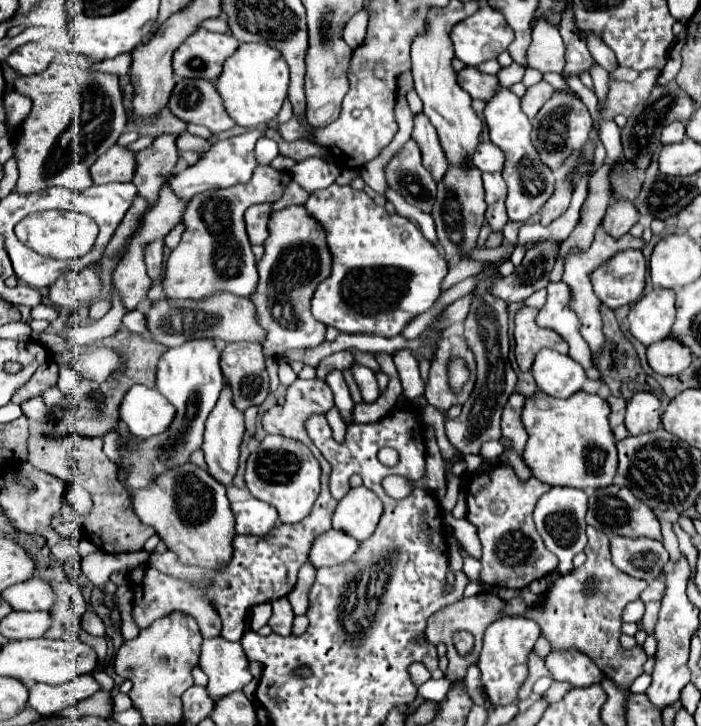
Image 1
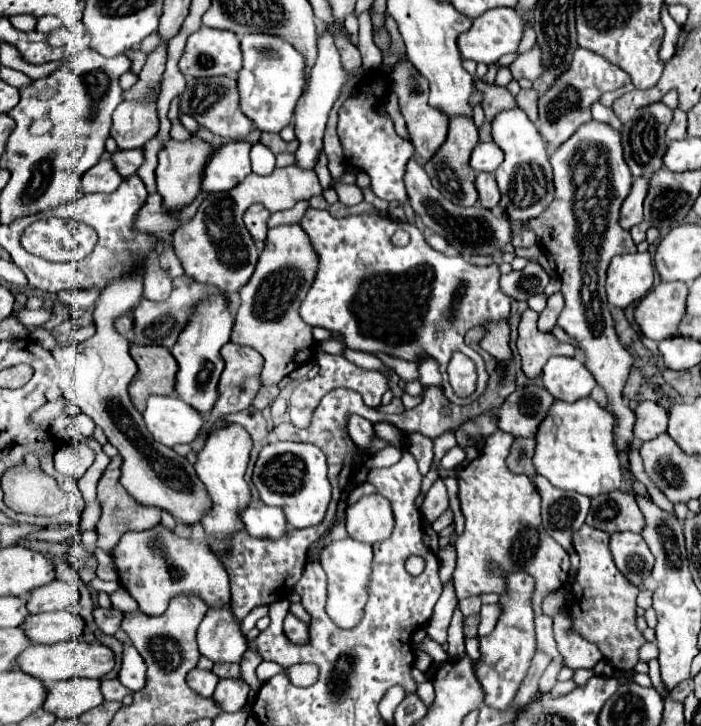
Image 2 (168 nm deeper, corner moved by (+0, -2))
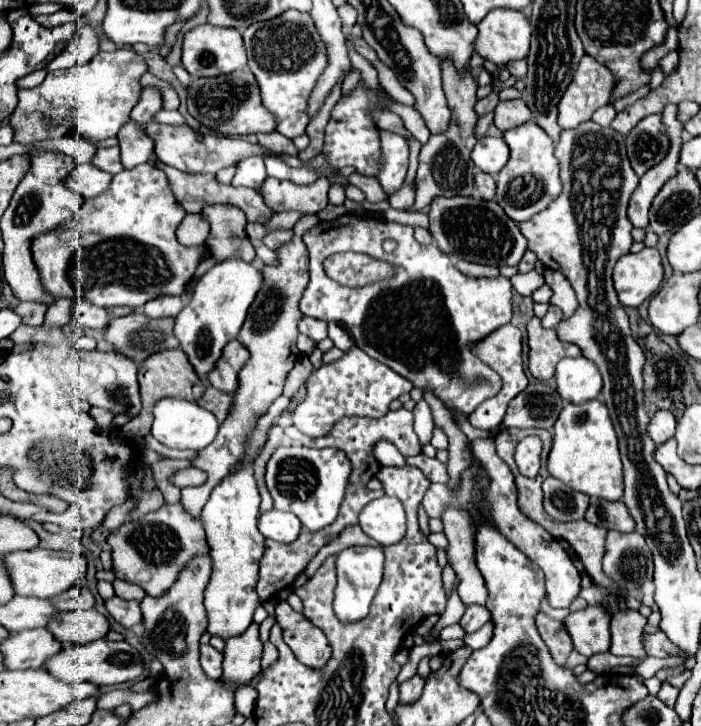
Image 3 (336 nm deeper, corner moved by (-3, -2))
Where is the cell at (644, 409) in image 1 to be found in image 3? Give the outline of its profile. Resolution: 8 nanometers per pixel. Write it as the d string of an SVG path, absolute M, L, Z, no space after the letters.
M667 409L655 411L647 425L647 433L657 445L665 443L667 439L671 439L675 435L675 415Z

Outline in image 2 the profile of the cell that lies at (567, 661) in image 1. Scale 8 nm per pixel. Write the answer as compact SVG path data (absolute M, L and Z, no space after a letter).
M570 615L554 617L554 639L566 667L570 669L592 669L602 659L600 649L572 629Z

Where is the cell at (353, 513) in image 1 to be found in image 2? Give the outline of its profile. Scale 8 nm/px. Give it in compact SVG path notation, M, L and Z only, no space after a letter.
M366 495L346 509L348 535L362 543L378 543L390 537L394 529L394 515L390 501L382 495Z

